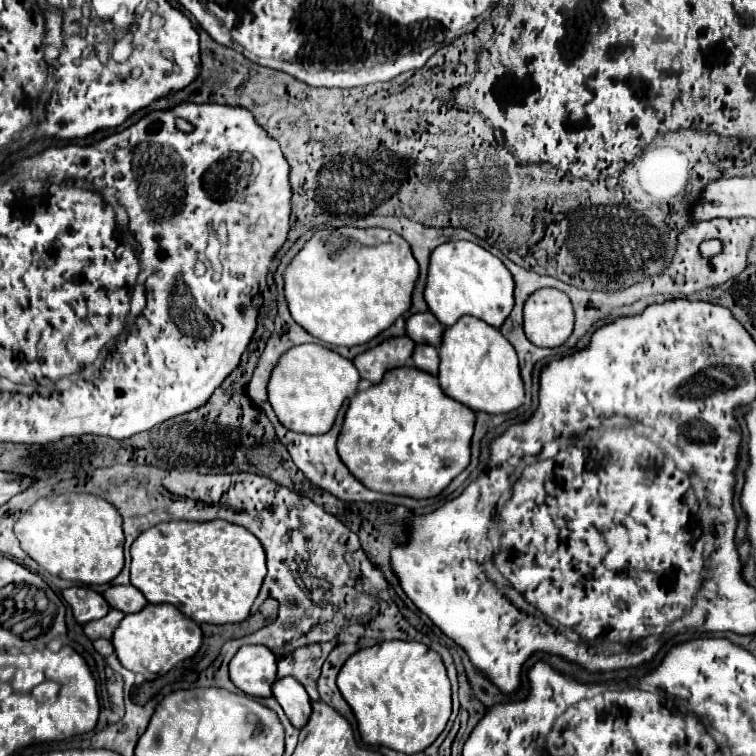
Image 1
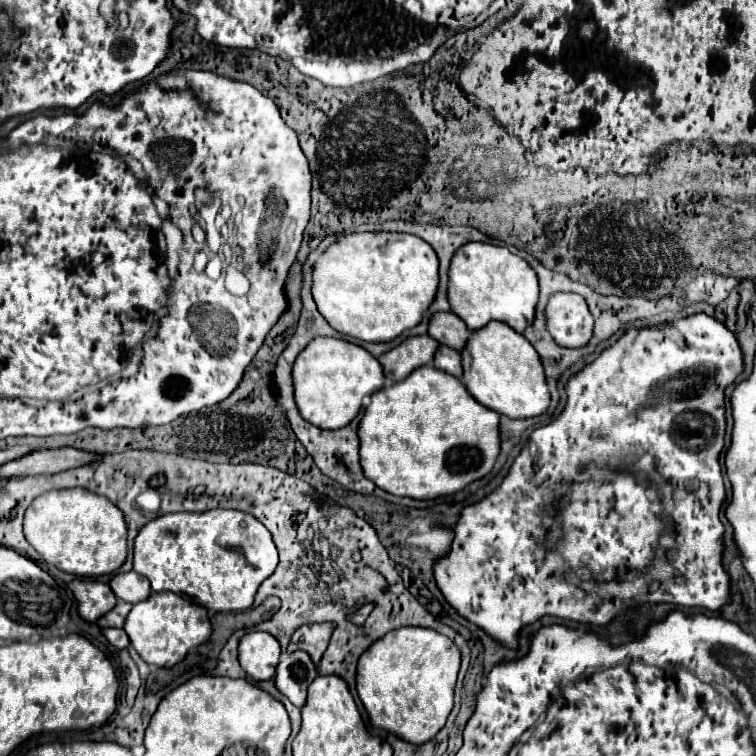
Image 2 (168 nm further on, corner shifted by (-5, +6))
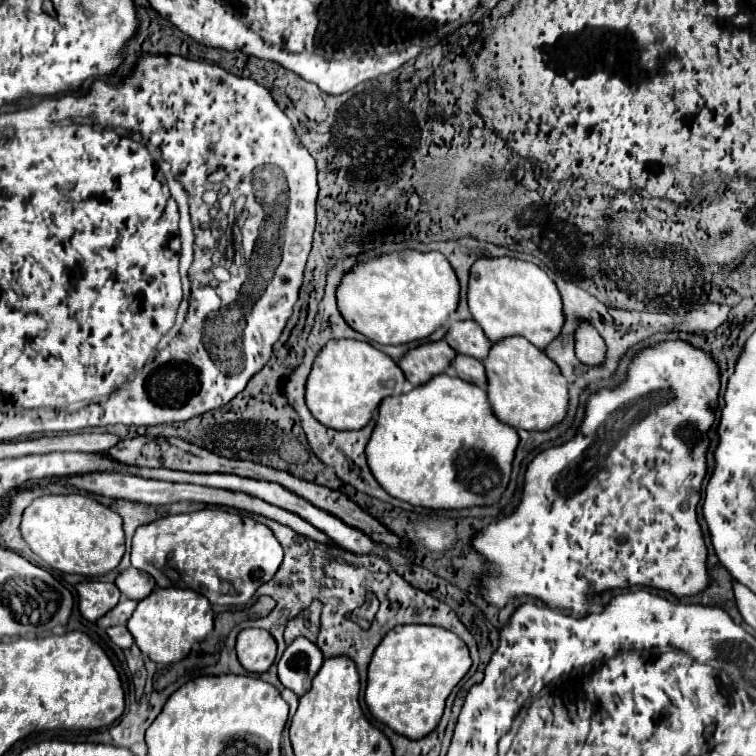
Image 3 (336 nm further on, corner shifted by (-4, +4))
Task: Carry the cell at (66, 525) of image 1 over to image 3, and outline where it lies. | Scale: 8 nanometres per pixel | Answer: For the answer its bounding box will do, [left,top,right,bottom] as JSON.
[22,494,124,576]

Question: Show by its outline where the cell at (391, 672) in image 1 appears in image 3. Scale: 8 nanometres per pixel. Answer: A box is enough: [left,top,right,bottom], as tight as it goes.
[366,624,470,736]

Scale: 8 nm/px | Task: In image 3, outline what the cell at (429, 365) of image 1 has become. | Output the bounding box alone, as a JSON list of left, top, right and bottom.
[452,356,486,388]

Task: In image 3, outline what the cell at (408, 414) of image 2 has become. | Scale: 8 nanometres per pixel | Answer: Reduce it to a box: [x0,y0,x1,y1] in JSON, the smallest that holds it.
[368,374,520,510]

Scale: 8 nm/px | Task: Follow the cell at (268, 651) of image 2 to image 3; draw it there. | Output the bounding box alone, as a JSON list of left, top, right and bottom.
[236,628,276,672]

